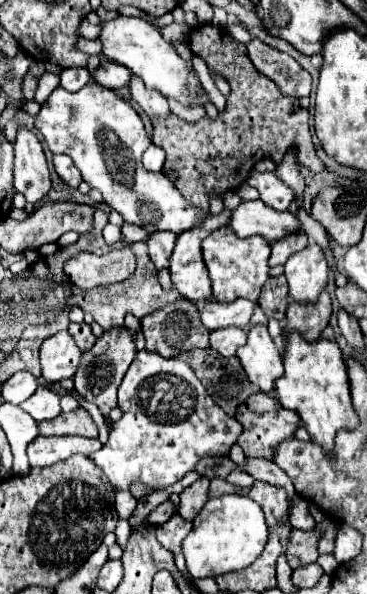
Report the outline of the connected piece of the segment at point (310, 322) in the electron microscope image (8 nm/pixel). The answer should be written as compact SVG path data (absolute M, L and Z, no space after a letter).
M324 289L314 303L290 303L286 309L286 331L300 331L308 341L318 339L322 329L328 325L332 315L332 301Z

